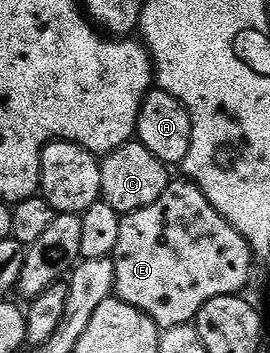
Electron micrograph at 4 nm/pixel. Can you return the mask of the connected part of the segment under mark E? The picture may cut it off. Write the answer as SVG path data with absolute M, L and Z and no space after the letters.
M187 177L179 178L169 182L166 193L162 193L154 205L146 205L146 209L131 211L121 218L114 256L115 298L146 313L161 329L191 324L202 305L206 305L206 301L214 301L214 297L240 295L252 275L254 260L248 239L242 237L242 233L238 233L238 229L234 229L234 225L230 225L214 205L210 205L210 201L206 201L196 183Z

